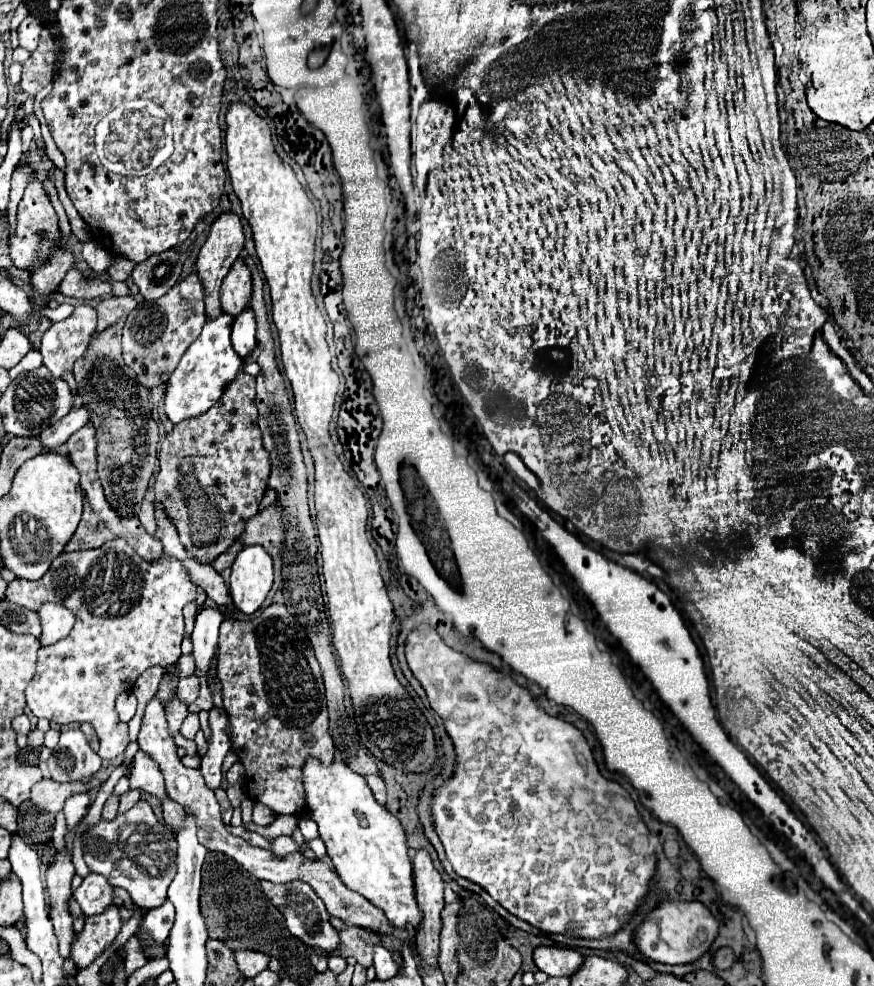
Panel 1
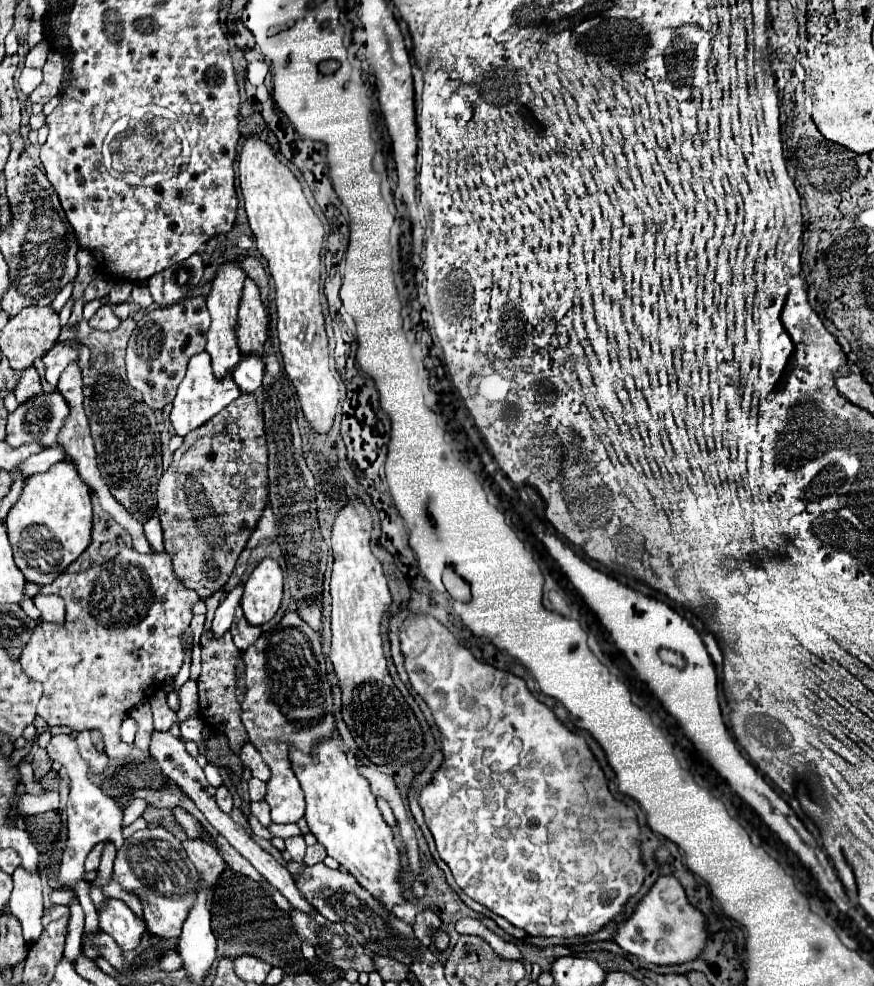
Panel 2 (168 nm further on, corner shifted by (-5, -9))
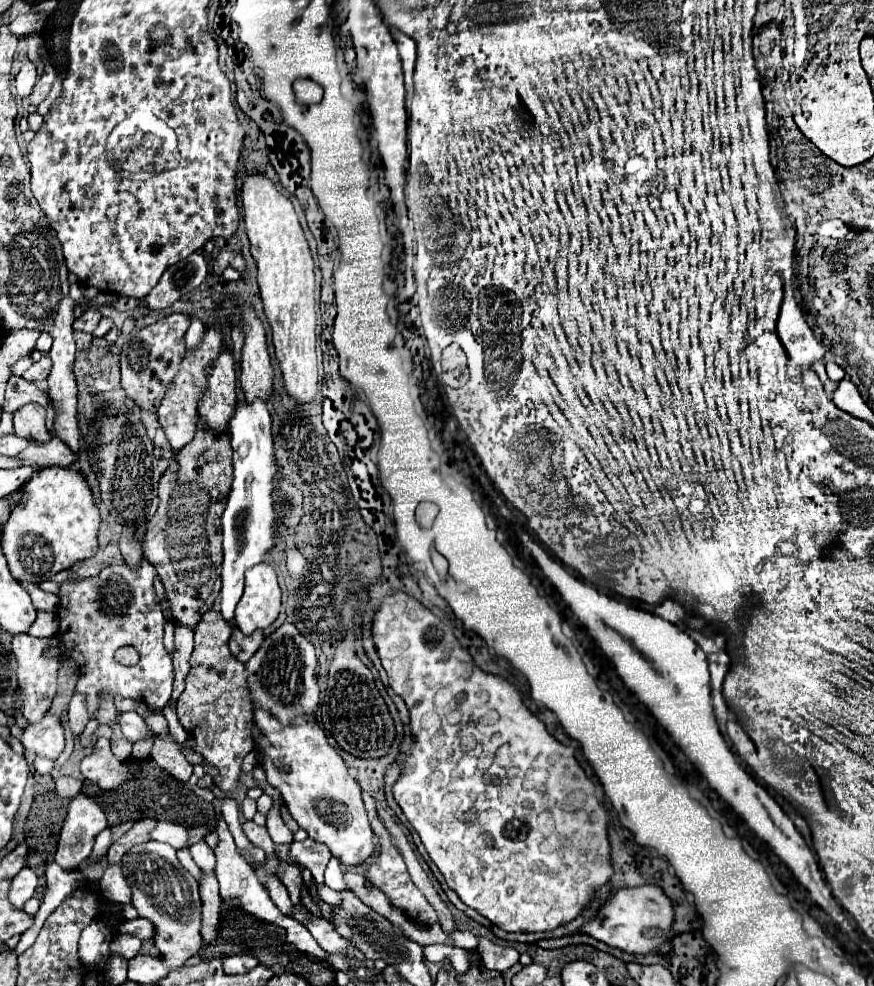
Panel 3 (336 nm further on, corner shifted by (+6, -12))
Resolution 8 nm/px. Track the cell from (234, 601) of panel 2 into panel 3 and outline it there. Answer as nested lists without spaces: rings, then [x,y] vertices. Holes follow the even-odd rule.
[[[239,398],[233,416],[229,420],[231,446],[233,446],[233,486],[229,494],[227,508],[223,512],[223,572],[221,572],[221,616],[223,620],[233,620],[233,612],[243,594],[243,576],[249,568],[263,562],[265,552],[273,546],[273,478],[277,474],[277,462],[273,458],[273,438],[271,438],[271,416],[267,404],[259,398],[247,402]]]

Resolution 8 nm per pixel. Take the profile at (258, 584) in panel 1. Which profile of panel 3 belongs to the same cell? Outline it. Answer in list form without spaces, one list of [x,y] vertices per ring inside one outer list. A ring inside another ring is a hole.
[[[257,564],[245,574],[245,592],[235,610],[235,624],[243,634],[267,628],[279,614],[281,590],[269,564]]]

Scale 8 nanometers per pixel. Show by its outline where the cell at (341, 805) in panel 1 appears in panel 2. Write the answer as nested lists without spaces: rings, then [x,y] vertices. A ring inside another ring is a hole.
[[[326,737],[314,745],[310,753],[290,749],[290,763],[306,795],[306,821],[318,843],[326,847],[328,855],[340,861],[342,869],[352,873],[356,881],[370,891],[382,905],[392,911],[394,905],[404,903],[402,895],[402,867],[400,853],[394,845],[392,829],[382,819],[370,783],[348,763],[336,739]]]

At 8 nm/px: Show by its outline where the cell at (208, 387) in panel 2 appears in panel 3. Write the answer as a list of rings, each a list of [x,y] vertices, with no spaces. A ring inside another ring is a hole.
[[[193,316],[191,328],[187,330],[187,352],[189,352],[189,350],[197,350],[197,346],[201,346],[203,336],[205,336],[205,330],[207,330],[207,328],[201,324],[201,320]]]

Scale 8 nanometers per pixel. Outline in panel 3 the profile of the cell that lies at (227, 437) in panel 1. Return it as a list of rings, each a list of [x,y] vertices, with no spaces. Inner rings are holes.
[[[207,426],[197,428],[195,438],[183,446],[173,460],[169,462],[169,468],[159,480],[159,508],[155,516],[147,524],[143,550],[149,562],[157,568],[157,574],[165,586],[171,614],[173,618],[189,628],[195,628],[195,624],[201,620],[203,612],[207,612],[221,588],[221,562],[223,562],[223,550],[221,550],[221,530],[219,530],[219,518],[223,514],[223,506],[227,504],[227,494],[231,492],[231,434],[221,432],[215,434],[207,430]]]

